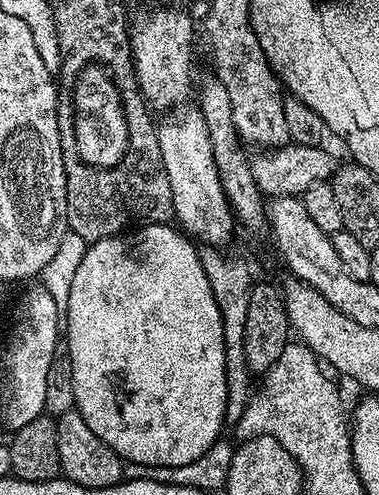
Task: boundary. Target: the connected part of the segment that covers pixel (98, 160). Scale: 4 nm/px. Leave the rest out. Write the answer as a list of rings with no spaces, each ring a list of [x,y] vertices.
[[[99,64],[82,69],[75,85],[73,106],[75,107],[75,131],[78,153],[82,160],[98,169],[118,165],[126,154],[128,145],[128,123],[123,107],[121,88],[115,78]]]

